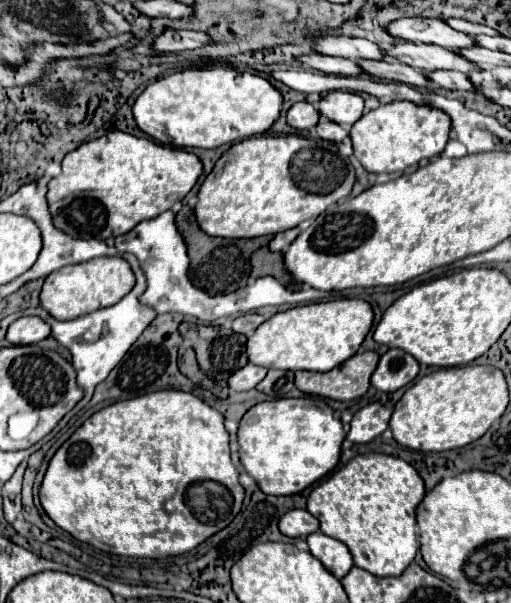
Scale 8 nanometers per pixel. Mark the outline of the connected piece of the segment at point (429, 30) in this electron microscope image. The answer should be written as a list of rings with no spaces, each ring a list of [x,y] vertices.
[[[403,18],[389,26],[389,34],[409,40],[409,42],[423,42],[423,44],[437,44],[449,50],[461,50],[477,46],[473,36],[453,30],[443,20],[431,18]]]

